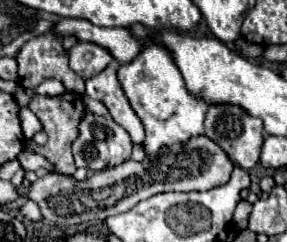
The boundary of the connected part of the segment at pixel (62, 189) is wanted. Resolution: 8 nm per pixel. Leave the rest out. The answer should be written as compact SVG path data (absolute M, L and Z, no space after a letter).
M206 135L192 137L192 143L184 143L178 147L164 147L158 157L146 155L144 161L124 161L116 167L108 167L100 173L92 173L92 177L84 181L74 181L68 175L48 173L31 183L27 197L38 205L40 212L48 223L54 225L76 225L84 221L100 219L104 221L110 215L118 215L122 211L132 209L138 201L148 199L156 193L164 191L208 191L218 185L228 183L230 173L234 169L234 161L226 155L226 151Z

